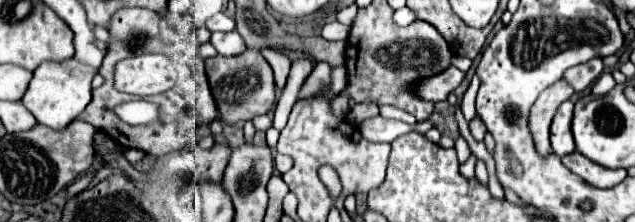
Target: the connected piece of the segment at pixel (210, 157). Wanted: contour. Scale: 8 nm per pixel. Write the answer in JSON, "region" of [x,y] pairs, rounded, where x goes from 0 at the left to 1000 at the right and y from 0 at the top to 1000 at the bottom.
{"region":[[[337,653],[334,671],[306,671],[306,743],[312,770],[312,815],[324,824],[346,824],[350,779],[356,752],[356,725],[362,716],[362,662],[359,653]]]}

